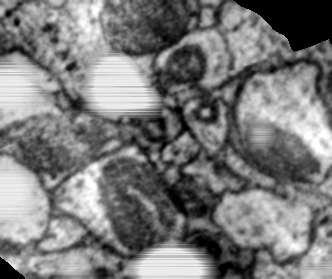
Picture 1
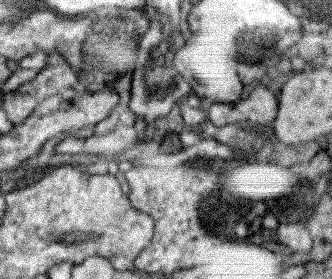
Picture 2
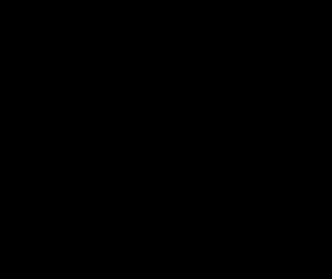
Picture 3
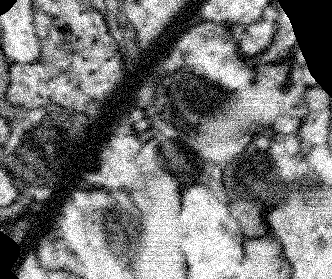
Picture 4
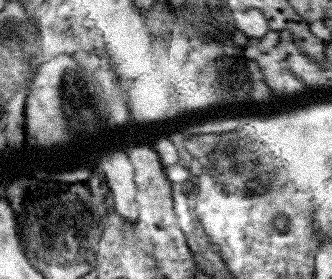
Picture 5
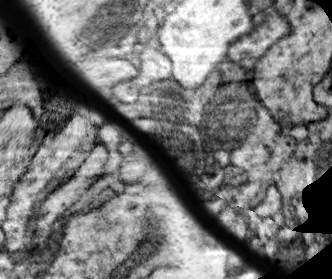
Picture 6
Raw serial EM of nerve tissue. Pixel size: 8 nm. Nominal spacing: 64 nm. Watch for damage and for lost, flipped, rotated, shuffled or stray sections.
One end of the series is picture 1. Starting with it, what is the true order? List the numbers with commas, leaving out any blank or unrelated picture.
1, 4, 5, 6, 2

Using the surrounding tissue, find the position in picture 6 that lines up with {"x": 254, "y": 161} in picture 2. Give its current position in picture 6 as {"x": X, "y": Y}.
{"x": 181, "y": 118}

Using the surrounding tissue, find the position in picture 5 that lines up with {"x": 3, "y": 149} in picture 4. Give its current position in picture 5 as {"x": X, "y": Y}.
{"x": 29, "y": 268}

